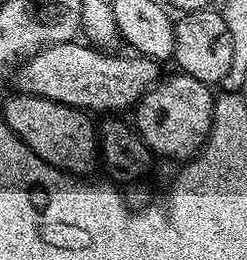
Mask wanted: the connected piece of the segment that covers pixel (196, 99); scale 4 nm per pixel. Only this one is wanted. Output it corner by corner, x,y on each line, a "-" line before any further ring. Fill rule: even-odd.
182,73
160,78
149,88
134,108
134,126
156,156
187,161
199,154
208,135
211,134
211,118
215,95
206,83

